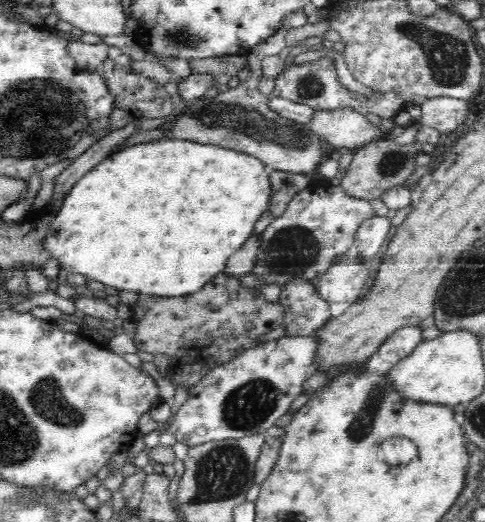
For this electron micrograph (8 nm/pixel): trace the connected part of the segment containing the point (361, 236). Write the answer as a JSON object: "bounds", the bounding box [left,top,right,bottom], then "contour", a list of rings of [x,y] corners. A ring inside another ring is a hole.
{"bounds":[354,215,392,260],"contour":[[[374,215],[362,222],[358,229],[357,242],[354,251],[363,258],[372,260],[373,256],[388,240],[392,230],[392,221],[385,216]]]}

